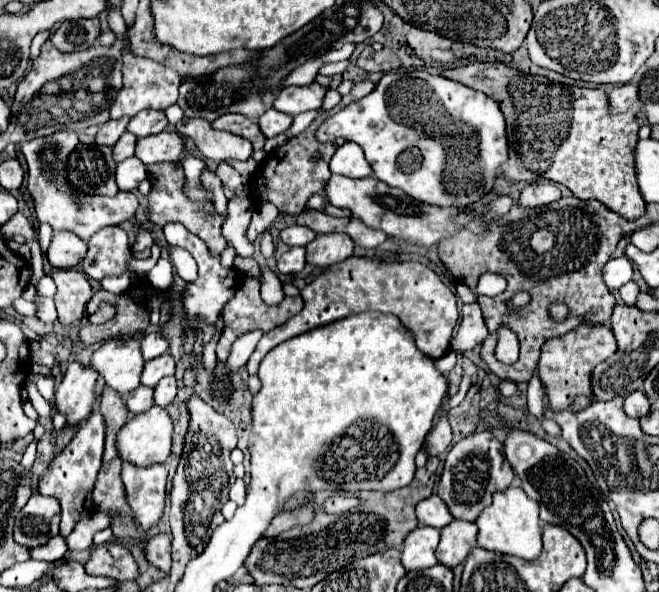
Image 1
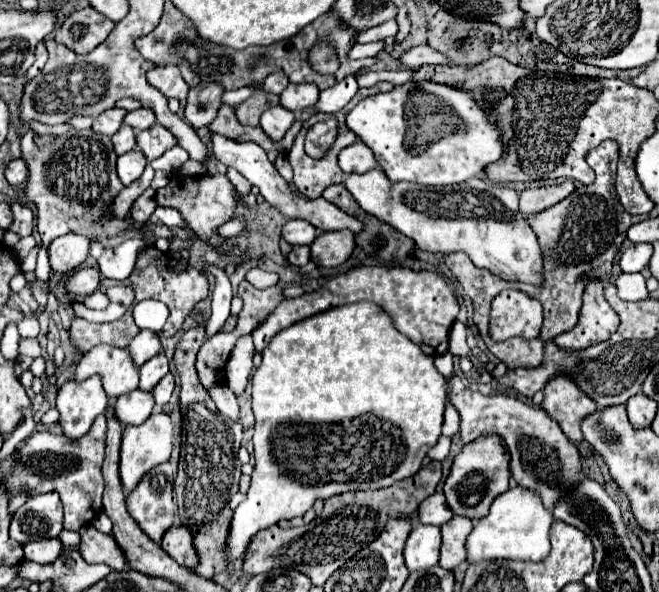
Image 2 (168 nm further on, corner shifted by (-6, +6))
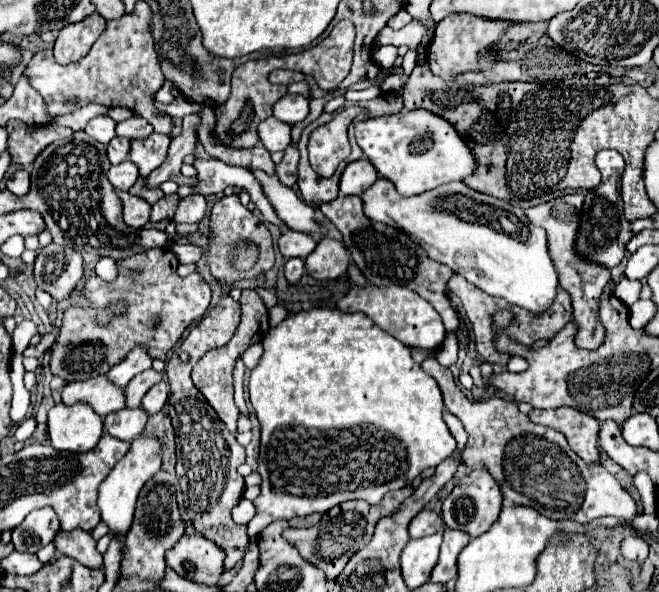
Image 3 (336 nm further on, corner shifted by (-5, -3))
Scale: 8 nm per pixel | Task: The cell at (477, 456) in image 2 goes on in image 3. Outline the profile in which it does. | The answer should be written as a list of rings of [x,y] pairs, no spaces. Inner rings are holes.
[[[479,466],[479,468],[473,468],[471,474],[459,480],[459,484],[453,488],[453,492],[443,502],[441,514],[443,514],[447,528],[463,530],[475,538],[487,532],[491,524],[497,520],[499,510],[501,510],[501,500],[503,500],[503,494],[499,492],[499,484],[495,484],[495,478],[487,472],[487,468]]]

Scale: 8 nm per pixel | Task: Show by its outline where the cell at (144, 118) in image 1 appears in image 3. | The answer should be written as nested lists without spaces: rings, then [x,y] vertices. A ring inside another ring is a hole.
[[[133,116],[125,122],[119,122],[117,124],[117,134],[123,136],[123,138],[129,138],[129,140],[135,140],[135,138],[145,138],[153,132],[151,124],[147,120],[143,120],[141,116]]]

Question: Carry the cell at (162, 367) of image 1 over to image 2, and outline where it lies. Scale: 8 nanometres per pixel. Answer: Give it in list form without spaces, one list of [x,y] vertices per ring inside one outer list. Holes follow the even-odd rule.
[[[158,353],[140,367],[140,389],[152,391],[166,373],[168,373],[168,359],[164,353]]]

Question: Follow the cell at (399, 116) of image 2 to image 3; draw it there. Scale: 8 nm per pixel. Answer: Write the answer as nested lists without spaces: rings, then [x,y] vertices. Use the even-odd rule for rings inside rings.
[[[425,108],[403,110],[395,116],[369,116],[355,124],[355,138],[379,176],[391,180],[403,196],[415,196],[447,182],[465,180],[475,172],[475,154],[455,132],[455,126]]]

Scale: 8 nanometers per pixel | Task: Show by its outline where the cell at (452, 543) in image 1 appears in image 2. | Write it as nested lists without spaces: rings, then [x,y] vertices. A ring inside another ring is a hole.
[[[452,517],[442,525],[442,549],[440,549],[440,567],[454,569],[466,561],[466,537],[472,531],[472,521],[464,517]]]

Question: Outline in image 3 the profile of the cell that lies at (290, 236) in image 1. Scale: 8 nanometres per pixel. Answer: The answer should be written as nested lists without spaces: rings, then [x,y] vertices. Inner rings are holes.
[[[285,230],[279,238],[279,250],[285,258],[305,258],[309,252],[315,248],[313,236],[305,232],[295,232],[295,230]]]

